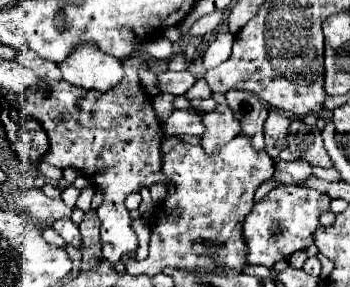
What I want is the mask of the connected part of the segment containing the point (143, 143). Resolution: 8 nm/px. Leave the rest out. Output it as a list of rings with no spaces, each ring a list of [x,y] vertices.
[[[129,60],[125,62],[125,76],[117,88],[111,88],[109,92],[85,92],[85,88],[77,88],[65,80],[53,82],[45,80],[45,86],[49,88],[47,94],[43,94],[39,88],[29,88],[29,92],[23,94],[21,100],[21,116],[39,120],[41,128],[45,130],[49,138],[49,152],[45,154],[45,162],[65,170],[65,168],[77,168],[85,178],[89,178],[95,186],[99,186],[105,194],[105,202],[97,208],[97,216],[101,220],[101,242],[103,242],[103,256],[107,262],[117,264],[123,254],[137,250],[137,236],[131,227],[129,210],[125,208],[125,198],[133,192],[139,192],[139,188],[151,186],[155,182],[167,184],[169,180],[161,172],[161,140],[163,140],[163,128],[153,112],[151,98],[143,90],[139,82],[137,70],[147,64],[143,60]]]

